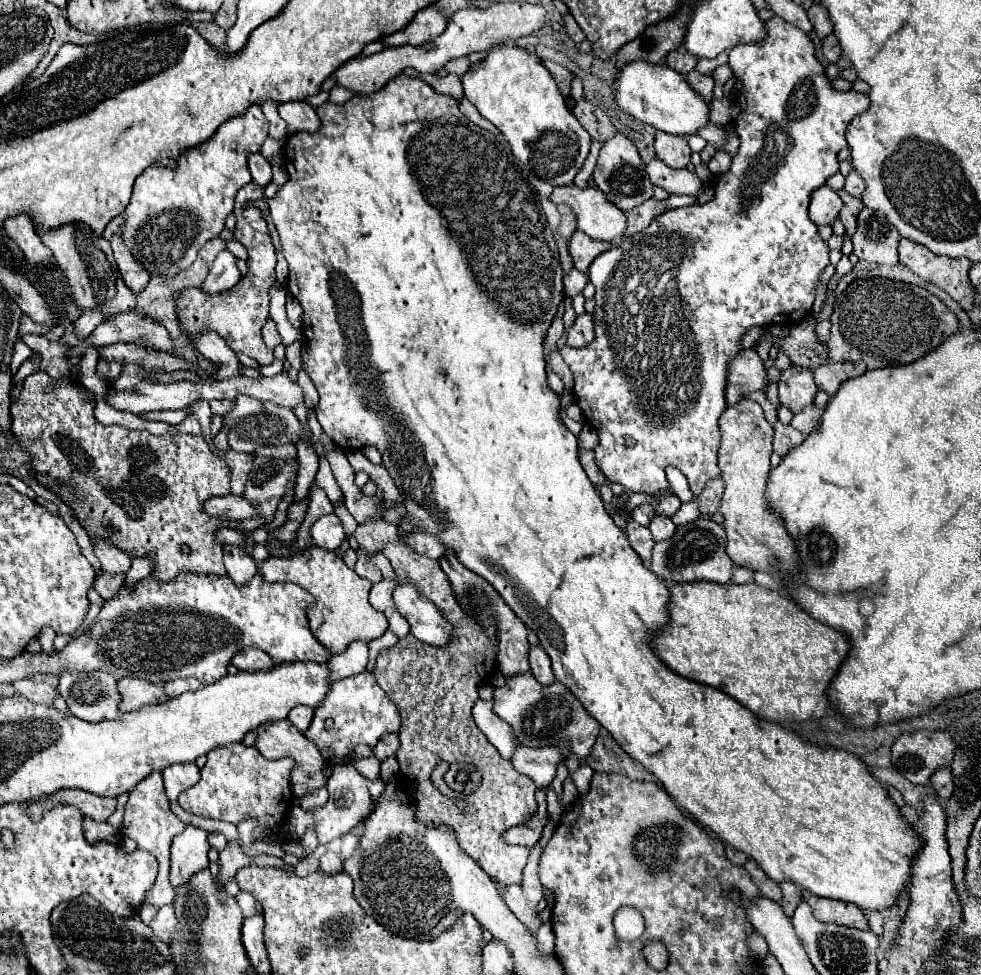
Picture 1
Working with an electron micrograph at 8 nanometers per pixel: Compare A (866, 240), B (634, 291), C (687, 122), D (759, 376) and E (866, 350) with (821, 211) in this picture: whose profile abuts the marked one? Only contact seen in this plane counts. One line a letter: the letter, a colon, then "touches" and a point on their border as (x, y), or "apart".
A: apart
B: touches (809, 203)
C: apart
D: apart
E: apart

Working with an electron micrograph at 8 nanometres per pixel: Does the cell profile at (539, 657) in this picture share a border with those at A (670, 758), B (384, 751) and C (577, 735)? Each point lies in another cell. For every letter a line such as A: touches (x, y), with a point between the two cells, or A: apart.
A: touches (549, 658)
B: apart
C: touches (539, 681)

